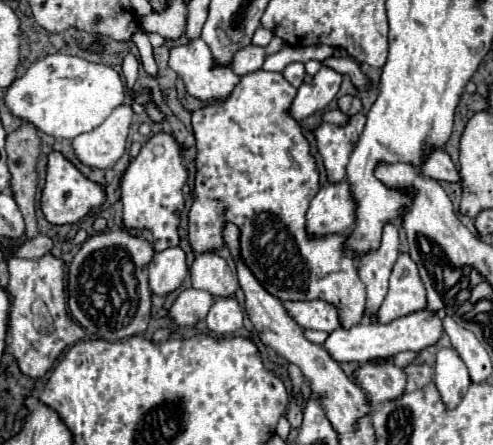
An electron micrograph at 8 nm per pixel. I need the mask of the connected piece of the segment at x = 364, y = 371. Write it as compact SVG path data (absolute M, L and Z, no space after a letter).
M364 362L350 378L354 384L358 384L364 392L370 404L378 406L388 400L396 400L406 390L406 372L390 362Z

